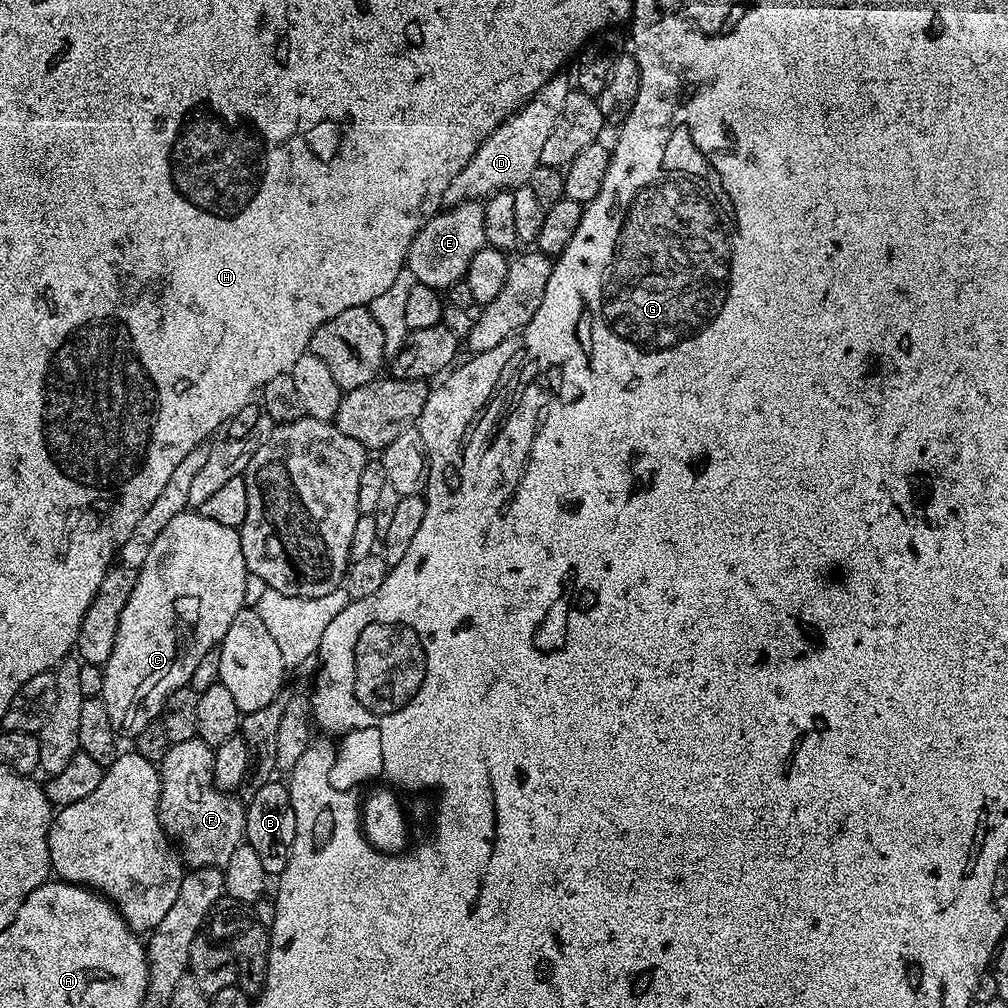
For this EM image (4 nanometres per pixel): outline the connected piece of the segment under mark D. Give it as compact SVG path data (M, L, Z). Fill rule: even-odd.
M557 74L547 80L523 106L505 118L485 140L477 146L476 152L470 158L467 166L454 176L454 182L444 195L449 205L459 204L462 200L483 201L495 192L515 190L527 185L528 179L534 170L540 167L542 158L542 145L546 138L550 138L550 130L560 117L562 105L566 103L566 94L570 90L570 80L564 74Z

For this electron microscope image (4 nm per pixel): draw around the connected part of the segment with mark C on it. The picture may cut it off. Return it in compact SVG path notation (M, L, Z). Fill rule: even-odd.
M185 510L178 514L178 518L170 518L166 530L162 530L162 534L158 534L150 555L146 557L146 562L136 573L134 590L130 593L130 598L122 610L122 618L118 618L118 638L114 638L114 650L110 650L110 658L102 665L104 681L100 696L106 706L106 714L110 714L110 722L117 733L124 735L125 732L128 738L136 737L148 723L159 717L166 698L170 698L170 694L174 694L174 690L185 687L189 683L198 662L202 662L202 658L206 658L206 654L210 654L224 641L226 630L230 630L230 622L234 622L234 618L238 618L240 611L245 608L247 600L244 599L248 596L248 580L250 581L250 573L246 566L246 558L242 558L242 542L237 529L222 526L218 522L210 522L210 518L201 516L196 510Z

